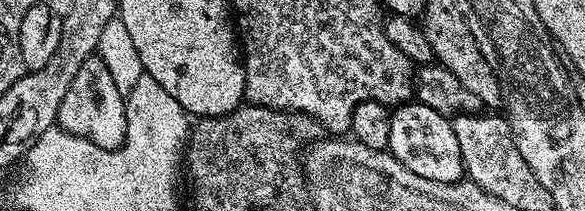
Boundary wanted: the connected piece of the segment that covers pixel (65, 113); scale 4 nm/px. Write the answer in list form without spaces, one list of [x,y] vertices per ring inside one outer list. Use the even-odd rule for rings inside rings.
[[[99,58],[87,60],[82,62],[82,70],[78,70],[74,82],[70,82],[66,98],[62,98],[59,127],[94,142],[99,148],[119,148],[126,134],[125,103],[126,96],[119,92],[103,62]]]

